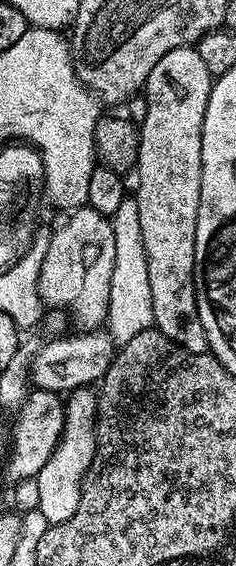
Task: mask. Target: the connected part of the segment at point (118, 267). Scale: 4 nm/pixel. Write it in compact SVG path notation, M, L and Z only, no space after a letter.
M137 198L120 201L120 209L112 216L116 237L116 265L112 269L112 285L108 289L108 313L105 330L121 345L144 333L142 323L154 327L152 317L152 285L148 283L148 257L144 253L144 237L140 233L140 209Z

